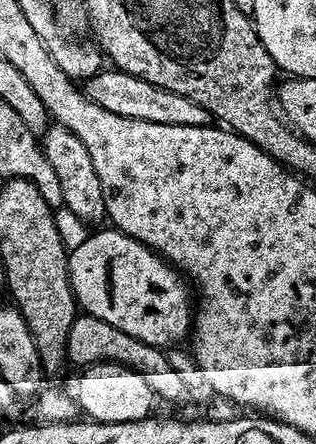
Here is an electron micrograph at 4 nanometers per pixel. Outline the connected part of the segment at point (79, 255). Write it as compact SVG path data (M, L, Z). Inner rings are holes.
M109 229L87 234L84 245L73 248L68 255L70 270L70 288L74 290L77 306L85 314L96 317L100 321L108 321L108 325L116 325L128 337L136 337L149 347L170 349L181 344L181 339L192 331L192 299L186 288L187 280L183 278L177 267L166 262L157 251L144 246L140 241L128 237L122 231Z

